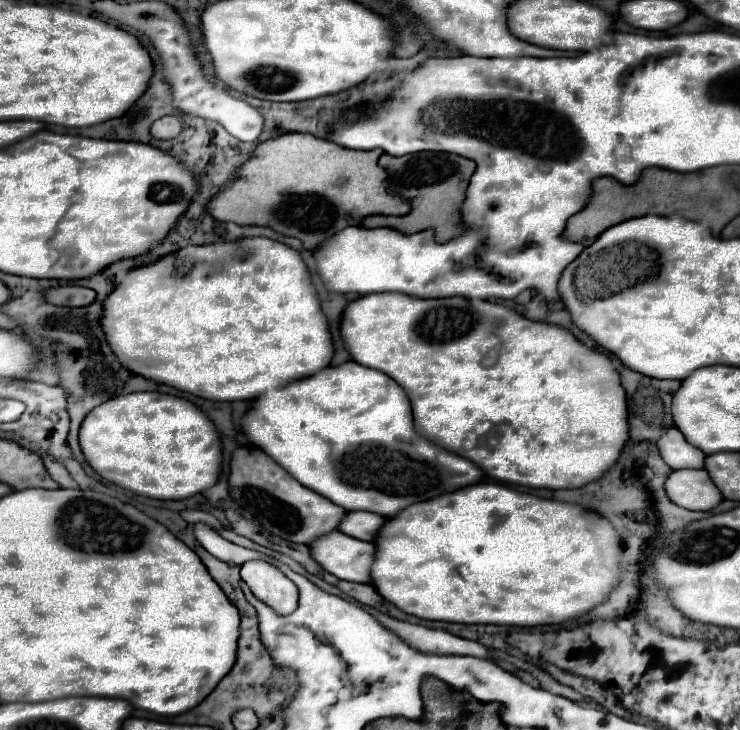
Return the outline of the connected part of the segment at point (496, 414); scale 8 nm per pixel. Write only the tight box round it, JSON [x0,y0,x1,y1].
[341,292,629,488]

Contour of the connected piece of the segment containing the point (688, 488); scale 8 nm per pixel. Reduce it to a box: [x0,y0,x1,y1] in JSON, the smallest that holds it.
[665,470,723,512]

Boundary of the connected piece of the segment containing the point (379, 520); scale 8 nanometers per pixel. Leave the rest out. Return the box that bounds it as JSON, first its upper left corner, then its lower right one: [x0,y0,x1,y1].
[339,512,385,542]

